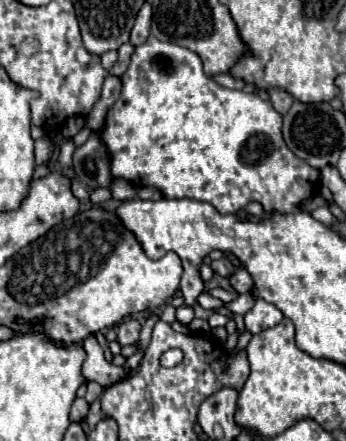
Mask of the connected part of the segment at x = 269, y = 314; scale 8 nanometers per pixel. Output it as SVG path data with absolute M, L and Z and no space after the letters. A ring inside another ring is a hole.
M256 299L254 307L244 315L244 323L250 333L260 333L268 327L278 325L282 317L284 317L282 311L276 309L272 303L266 303L264 299Z

